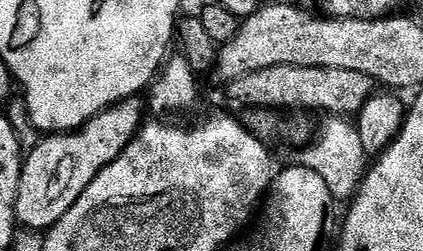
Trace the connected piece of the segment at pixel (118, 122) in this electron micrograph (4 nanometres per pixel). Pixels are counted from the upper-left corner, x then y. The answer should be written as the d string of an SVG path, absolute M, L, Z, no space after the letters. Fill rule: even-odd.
M139 99L122 100L105 108L75 132L48 134L32 153L27 153L20 169L20 185L16 195L16 218L28 228L50 230L78 202L78 198L94 182L94 178L119 158L136 136L145 119Z

